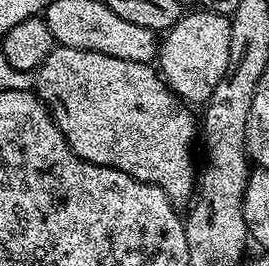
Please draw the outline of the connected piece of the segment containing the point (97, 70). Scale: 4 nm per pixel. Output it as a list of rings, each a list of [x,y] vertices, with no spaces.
[[[54,45],[53,51],[35,71],[35,93],[45,103],[69,147],[80,158],[122,170],[140,182],[156,184],[167,192],[178,208],[192,199],[195,193],[192,146],[193,138],[195,142],[199,134],[199,122],[196,117],[193,119],[189,111],[192,109],[178,98],[174,90],[170,90],[156,65],[119,60],[115,56],[103,56],[103,52]]]

